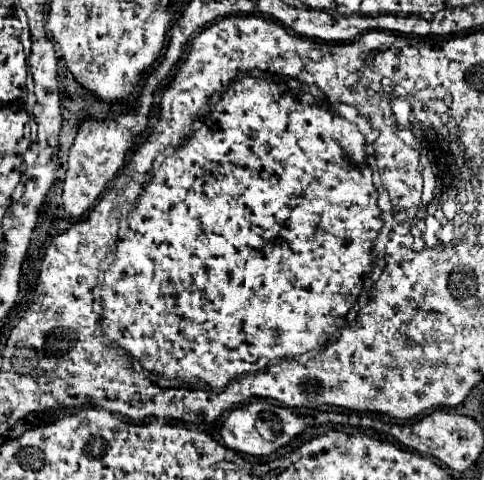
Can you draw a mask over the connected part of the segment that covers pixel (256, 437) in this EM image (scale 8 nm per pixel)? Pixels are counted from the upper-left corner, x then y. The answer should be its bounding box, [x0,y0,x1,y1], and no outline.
[220,400,314,456]

